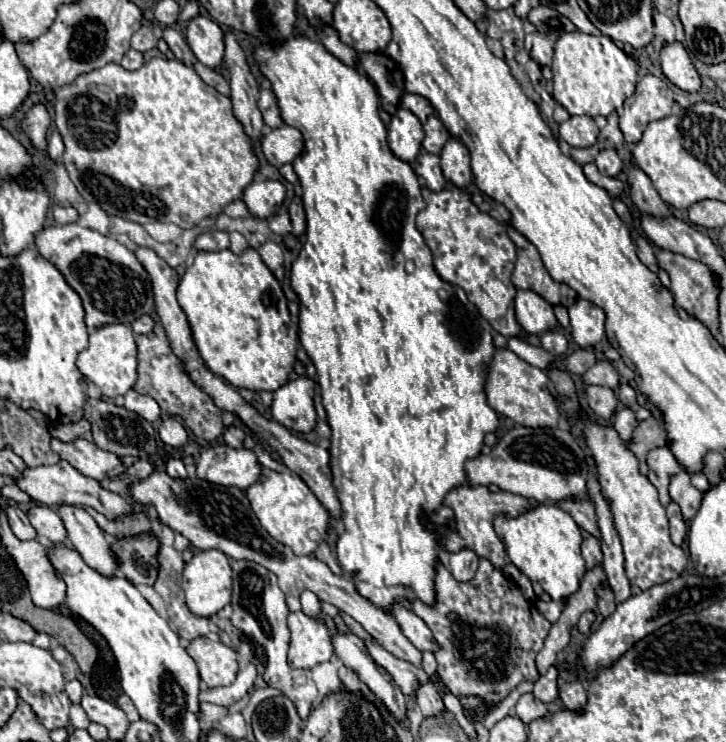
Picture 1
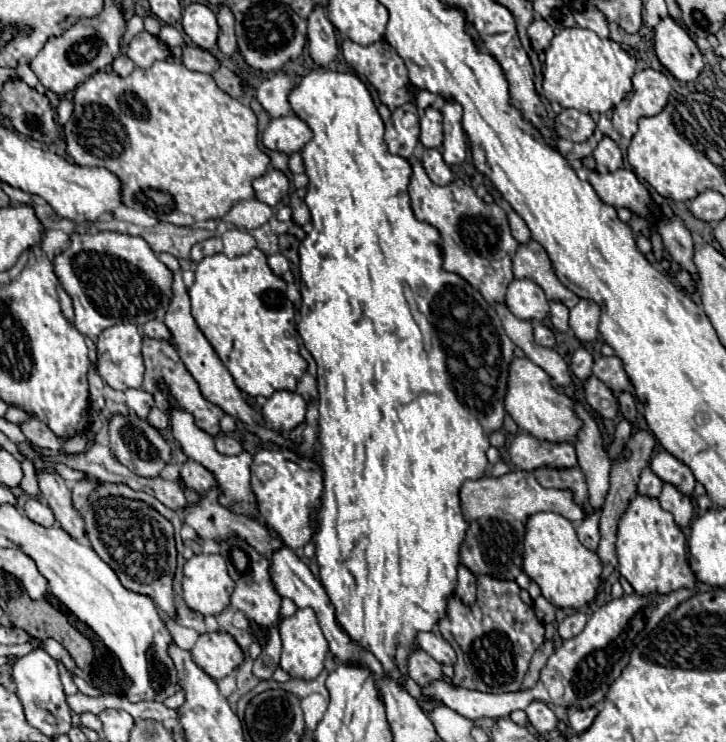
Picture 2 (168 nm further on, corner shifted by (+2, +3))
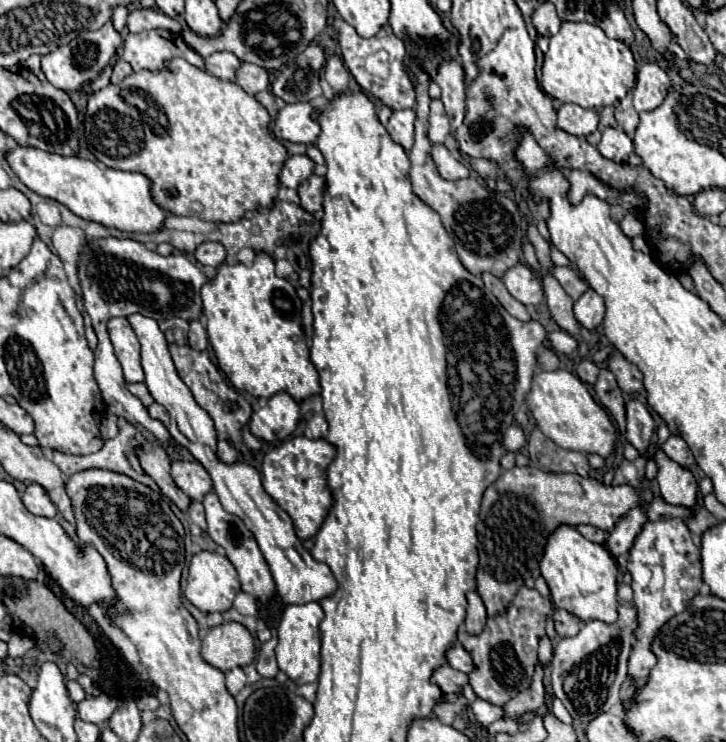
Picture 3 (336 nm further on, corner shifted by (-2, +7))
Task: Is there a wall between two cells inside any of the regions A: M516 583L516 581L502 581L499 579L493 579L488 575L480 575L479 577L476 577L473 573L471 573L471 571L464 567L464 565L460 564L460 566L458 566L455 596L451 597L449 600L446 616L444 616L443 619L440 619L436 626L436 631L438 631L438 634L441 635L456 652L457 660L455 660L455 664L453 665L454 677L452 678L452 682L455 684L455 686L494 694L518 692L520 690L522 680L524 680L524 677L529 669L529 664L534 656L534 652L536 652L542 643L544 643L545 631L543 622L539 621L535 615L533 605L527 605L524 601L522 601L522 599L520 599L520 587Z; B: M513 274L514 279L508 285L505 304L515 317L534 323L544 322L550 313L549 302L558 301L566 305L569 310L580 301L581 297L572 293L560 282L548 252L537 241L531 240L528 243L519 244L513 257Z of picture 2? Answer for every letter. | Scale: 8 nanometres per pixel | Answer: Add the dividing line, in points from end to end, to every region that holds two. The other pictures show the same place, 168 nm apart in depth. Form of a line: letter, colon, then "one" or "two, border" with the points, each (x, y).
A: two, border (477, 577), (475, 602), (472, 605), (464, 603), (455, 596)
B: two, border (514, 278), (530, 278), (549, 301)

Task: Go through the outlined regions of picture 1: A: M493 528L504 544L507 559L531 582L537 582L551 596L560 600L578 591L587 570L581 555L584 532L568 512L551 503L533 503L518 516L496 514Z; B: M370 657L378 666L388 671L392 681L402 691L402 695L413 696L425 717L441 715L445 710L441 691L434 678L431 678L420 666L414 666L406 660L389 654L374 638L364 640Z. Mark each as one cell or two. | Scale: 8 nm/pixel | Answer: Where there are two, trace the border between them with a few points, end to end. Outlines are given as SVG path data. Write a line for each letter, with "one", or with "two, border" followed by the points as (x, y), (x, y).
A: one
B: two, border (431, 678), (419, 682), (413, 695)

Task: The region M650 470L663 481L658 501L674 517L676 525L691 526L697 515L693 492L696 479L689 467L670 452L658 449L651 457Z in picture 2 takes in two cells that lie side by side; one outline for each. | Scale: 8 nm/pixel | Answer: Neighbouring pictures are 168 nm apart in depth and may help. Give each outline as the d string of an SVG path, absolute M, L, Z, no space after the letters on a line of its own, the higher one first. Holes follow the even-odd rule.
M658 449L651 457L650 470L666 483L675 485L683 495L693 496L696 479L689 467L670 452Z
M663 482L662 492L657 499L660 507L672 514L676 525L681 528L691 526L691 522L693 522L694 517L697 515L693 497L683 495L675 485Z

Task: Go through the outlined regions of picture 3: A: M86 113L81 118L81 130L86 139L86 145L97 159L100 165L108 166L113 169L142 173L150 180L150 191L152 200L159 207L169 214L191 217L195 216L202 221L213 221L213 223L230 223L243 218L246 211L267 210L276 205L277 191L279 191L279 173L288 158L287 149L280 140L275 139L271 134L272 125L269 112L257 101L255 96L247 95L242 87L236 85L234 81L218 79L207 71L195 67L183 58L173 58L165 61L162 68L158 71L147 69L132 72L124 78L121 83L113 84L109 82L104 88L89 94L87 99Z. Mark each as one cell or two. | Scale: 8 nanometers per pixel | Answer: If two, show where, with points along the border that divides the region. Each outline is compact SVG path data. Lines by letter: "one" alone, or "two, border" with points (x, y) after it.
A: one

